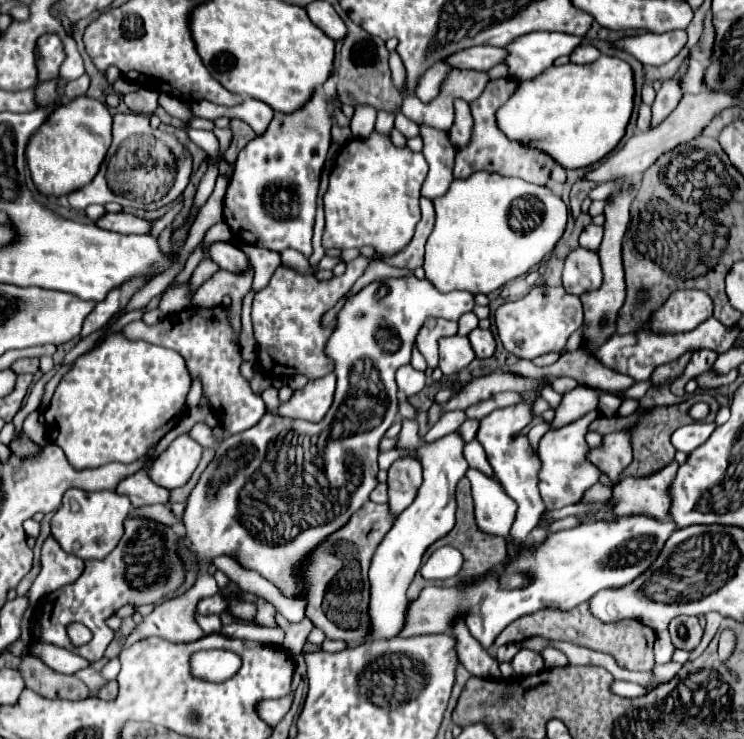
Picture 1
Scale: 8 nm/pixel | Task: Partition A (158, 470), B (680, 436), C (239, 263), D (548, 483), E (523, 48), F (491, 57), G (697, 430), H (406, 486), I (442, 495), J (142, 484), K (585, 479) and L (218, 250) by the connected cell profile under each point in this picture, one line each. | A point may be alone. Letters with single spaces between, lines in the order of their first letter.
A
B G
C L
D K
E
F
H
I
J

